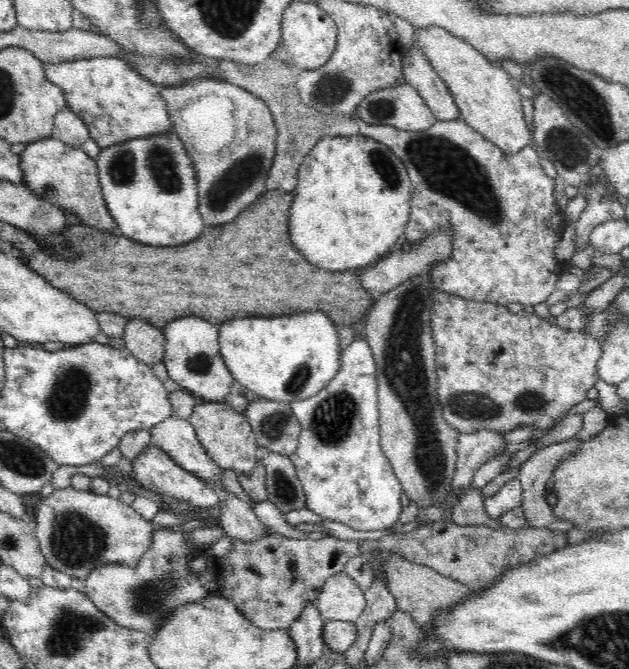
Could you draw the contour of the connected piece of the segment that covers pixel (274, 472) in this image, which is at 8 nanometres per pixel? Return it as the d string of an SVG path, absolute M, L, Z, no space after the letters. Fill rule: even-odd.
M258 446L257 460L266 467L268 500L285 513L305 507L306 495L289 456Z

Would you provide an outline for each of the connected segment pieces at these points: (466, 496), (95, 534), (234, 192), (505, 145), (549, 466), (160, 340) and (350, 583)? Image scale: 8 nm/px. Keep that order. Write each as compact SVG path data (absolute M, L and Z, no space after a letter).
M467 489L460 494L450 518L458 525L484 525L493 527L496 520L491 519L484 507L484 496L480 489Z
M72 486L42 497L31 524L47 564L80 580L86 580L90 572L104 564L134 566L152 544L156 527L120 499Z
M196 77L181 85L161 88L173 130L189 153L198 180L199 212L205 225L220 226L234 222L246 208L266 192L265 185L272 169L277 148L277 128L272 111L250 91L220 77Z
M414 28L414 36L414 44L422 49L430 67L440 75L454 97L460 118L504 153L520 153L533 143L532 127L524 118L522 97L514 80L501 66L493 64L481 51L444 28Z
M569 439L552 446L542 447L535 450L520 466L517 477L522 483L522 504L521 508L526 517L524 526L528 528L545 528L554 532L566 532L573 528L573 524L567 520L558 520L553 513L551 505L546 501L544 495L546 482L550 479L556 465L561 463L561 460L567 459L574 451L579 449L582 440Z
M130 320L124 328L125 347L134 358L152 365L163 362L165 352L165 334L145 320Z
M344 571L330 576L323 584L317 609L325 620L356 623L364 608L366 608L364 591Z

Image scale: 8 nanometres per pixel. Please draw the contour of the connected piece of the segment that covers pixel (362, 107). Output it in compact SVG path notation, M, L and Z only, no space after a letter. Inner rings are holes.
M406 82L394 88L384 88L372 92L362 100L355 113L366 124L385 124L408 132L426 130L437 121L418 89Z

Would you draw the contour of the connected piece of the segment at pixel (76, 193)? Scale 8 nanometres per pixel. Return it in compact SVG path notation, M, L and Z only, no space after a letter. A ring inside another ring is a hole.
M54 136L28 143L22 156L22 177L26 188L60 211L74 213L82 223L92 228L117 232L118 225L106 207L100 187L97 162L89 158L82 148L70 148Z

